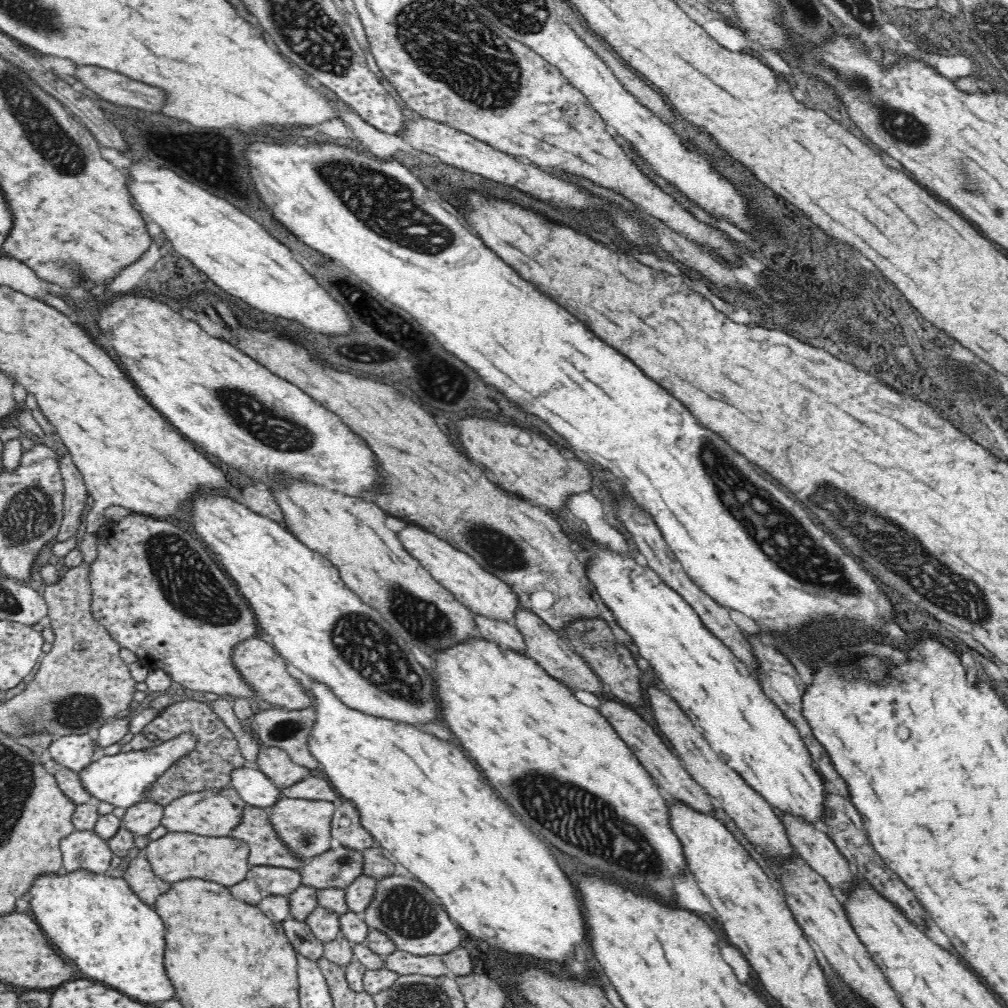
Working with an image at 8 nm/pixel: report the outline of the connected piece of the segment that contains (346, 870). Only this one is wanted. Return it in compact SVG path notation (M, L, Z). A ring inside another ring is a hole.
M344 847L313 856L300 866L301 884L316 890L345 889L363 874L361 851Z

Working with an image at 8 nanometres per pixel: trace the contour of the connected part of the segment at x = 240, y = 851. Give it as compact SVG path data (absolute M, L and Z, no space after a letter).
M170 832L157 840L150 841L142 852L147 857L155 875L164 882L180 882L184 878L212 880L224 886L242 882L250 870L248 866L249 846L228 838L192 834L191 832Z

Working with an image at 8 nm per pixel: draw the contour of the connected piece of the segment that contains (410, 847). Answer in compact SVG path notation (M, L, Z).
M310 682L310 688L306 689L300 684L300 690L304 691L304 694L308 694L309 698L312 698L312 707L316 713L316 719L313 721L314 726L309 729L308 740L306 740L308 750L314 756L313 759L318 760L324 766L324 774L330 778L333 790L336 791L336 794L342 794L342 796L346 796L346 800L352 800L356 804L362 826L373 836L377 845L388 850L400 865L406 867L414 874L415 878L424 882L430 890L433 890L451 918L454 918L472 936L476 936L476 938L480 938L480 940L484 940L484 942L488 942L496 948L506 948L504 952L508 952L512 956L540 958L544 962L560 962L560 964L564 964L568 960L568 956L574 956L574 944L580 944L584 940L584 920L580 920L580 902L576 902L576 892L572 892L570 880L560 870L558 862L554 860L550 850L544 846L544 842L540 838L536 838L514 816L514 812L508 808L508 804L504 804L496 796L496 792L490 788L490 784L482 778L482 774L476 770L476 766L464 756L464 752L456 744L448 742L448 740L440 740L440 738L420 730L418 726L370 716L370 714L364 714L360 710L348 708L322 682Z

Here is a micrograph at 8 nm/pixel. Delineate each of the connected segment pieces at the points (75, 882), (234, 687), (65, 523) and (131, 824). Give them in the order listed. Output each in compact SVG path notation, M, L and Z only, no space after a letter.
M74 871L68 875L44 875L36 880L36 884L28 892L32 917L38 920L46 936L58 950L68 956L78 970L92 980L104 982L108 986L116 986L130 998L140 1003L167 1003L176 996L174 986L170 984L164 970L164 922L154 907L140 900L140 897L128 886L123 877L112 877L111 874L96 874L90 871Z
M130 513L129 516L122 517L120 520L104 519L103 524L96 532L96 546L98 546L98 558L89 566L88 586L92 591L90 594L90 611L94 615L94 619L100 626L106 629L106 632L121 646L122 649L132 651L137 660L148 667L148 669L160 669L173 680L178 682L190 691L214 692L217 695L230 695L235 698L248 699L253 698L252 691L248 690L244 682L241 682L240 675L237 674L236 669L232 666L232 648L240 642L248 638L259 636L260 630L257 626L254 614L250 612L246 600L238 594L238 590L232 586L232 582L224 576L224 572L214 564L214 560L210 558L210 554L202 548L202 544L186 530L164 522L164 520L156 520L150 516L140 516L138 514Z
M68 452L60 458L59 469L64 486L63 520L55 539L56 542L61 543L77 536L82 525L84 511L89 505L87 504L89 493L85 488L80 471L77 470Z
M143 800L136 802L126 809L122 818L122 826L133 832L135 835L146 836L160 826L163 807L152 801Z

